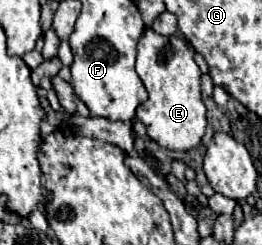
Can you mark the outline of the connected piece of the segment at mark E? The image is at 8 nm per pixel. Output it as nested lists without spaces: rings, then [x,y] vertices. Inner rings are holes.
[[[145,29],[137,45],[137,73],[149,93],[149,99],[137,107],[137,119],[147,127],[147,135],[171,151],[197,147],[205,135],[207,109],[201,99],[201,71],[185,41],[179,35],[163,37]]]

